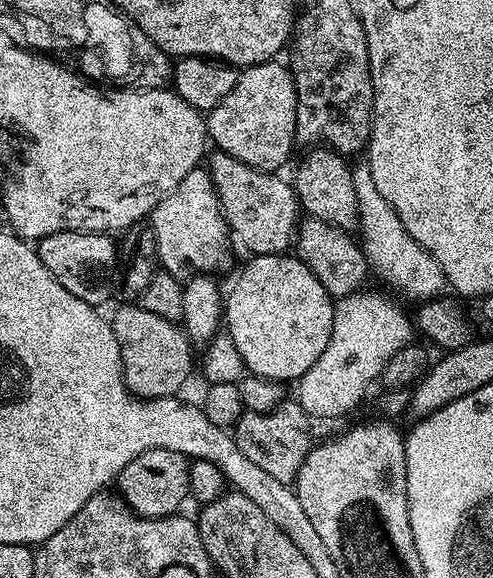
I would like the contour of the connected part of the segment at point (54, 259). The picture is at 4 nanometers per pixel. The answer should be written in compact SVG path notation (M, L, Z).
M53 232L37 241L36 251L40 262L57 284L64 286L68 294L76 294L84 302L102 306L112 296L112 285L116 280L119 245L102 232Z

